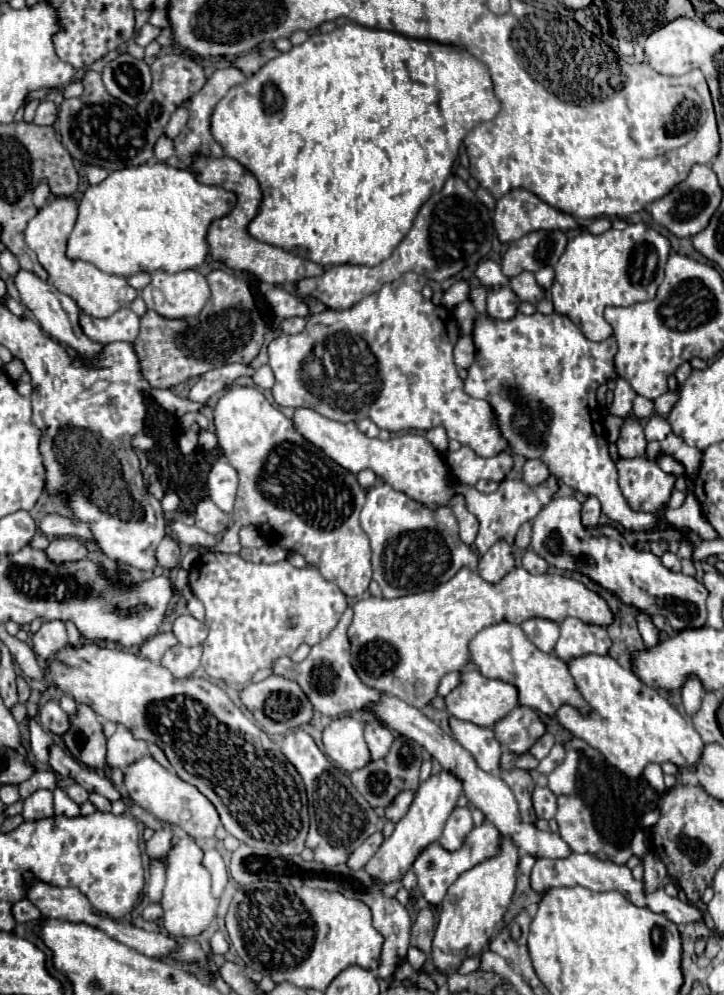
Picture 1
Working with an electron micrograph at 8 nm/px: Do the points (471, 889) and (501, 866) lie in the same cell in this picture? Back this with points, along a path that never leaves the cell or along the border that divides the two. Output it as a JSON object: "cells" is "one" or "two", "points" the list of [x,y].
{"cells":"one","points":[[481,870]]}

